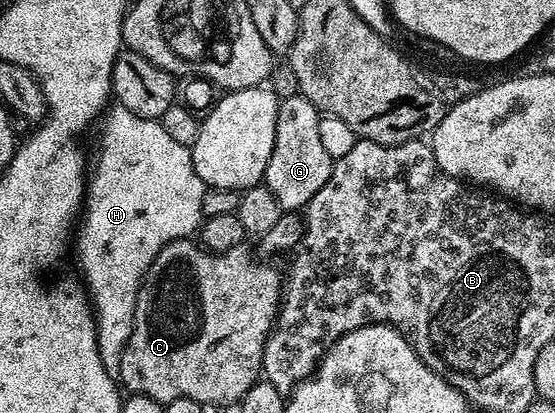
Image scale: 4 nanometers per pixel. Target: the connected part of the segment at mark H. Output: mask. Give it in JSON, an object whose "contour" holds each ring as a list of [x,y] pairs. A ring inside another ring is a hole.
{"contour":[[[114,104],[105,111],[104,117],[100,122],[101,126],[102,139],[98,142],[98,159],[95,162],[93,159],[92,162],[92,173],[89,175],[86,188],[86,200],[80,211],[80,221],[76,226],[76,237],[72,242],[72,254],[73,257],[74,254],[78,257],[78,262],[82,265],[80,274],[84,279],[84,285],[90,295],[90,304],[94,312],[94,323],[98,329],[100,360],[104,360],[104,368],[109,374],[117,376],[120,372],[120,360],[124,356],[124,348],[128,344],[128,336],[132,336],[132,324],[136,316],[136,296],[140,292],[144,276],[148,272],[152,260],[156,260],[160,248],[164,248],[172,240],[176,240],[177,238],[190,238],[193,235],[193,230],[195,233],[201,227],[204,221],[204,215],[202,213],[204,192],[208,187],[205,182],[200,180],[200,176],[196,172],[194,161],[190,155],[191,147],[185,146],[184,144],[176,144],[176,140],[169,138],[168,132],[164,132],[161,121],[153,118],[141,118],[140,116],[136,116],[136,112],[128,112],[128,108]]]}

